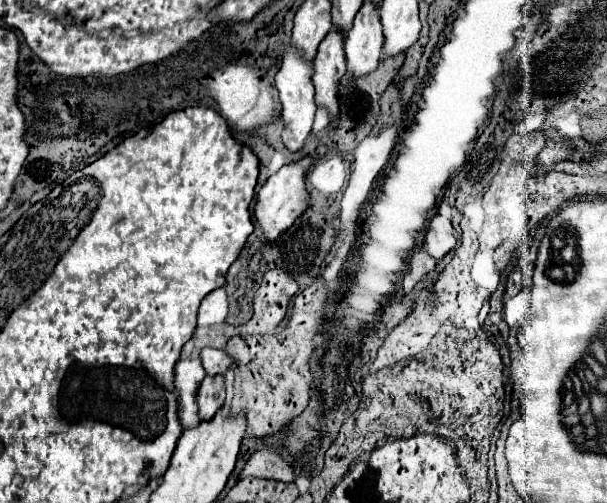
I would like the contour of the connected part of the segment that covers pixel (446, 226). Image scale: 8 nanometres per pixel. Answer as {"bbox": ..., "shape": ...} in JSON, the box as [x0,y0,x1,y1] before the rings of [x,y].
{"bbox":[426,213,456,261],"shape":[[[436,213],[432,217],[428,229],[426,229],[426,249],[428,249],[428,253],[436,261],[440,261],[454,245],[456,245],[456,235],[454,235],[450,219]]]}

